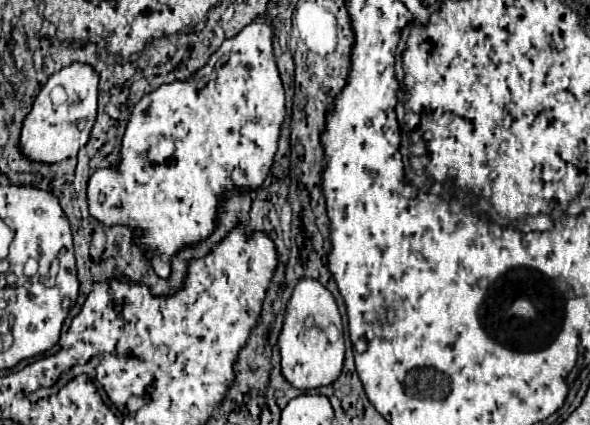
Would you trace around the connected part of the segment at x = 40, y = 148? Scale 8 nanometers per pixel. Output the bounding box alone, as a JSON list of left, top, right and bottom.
[18,63,98,165]

